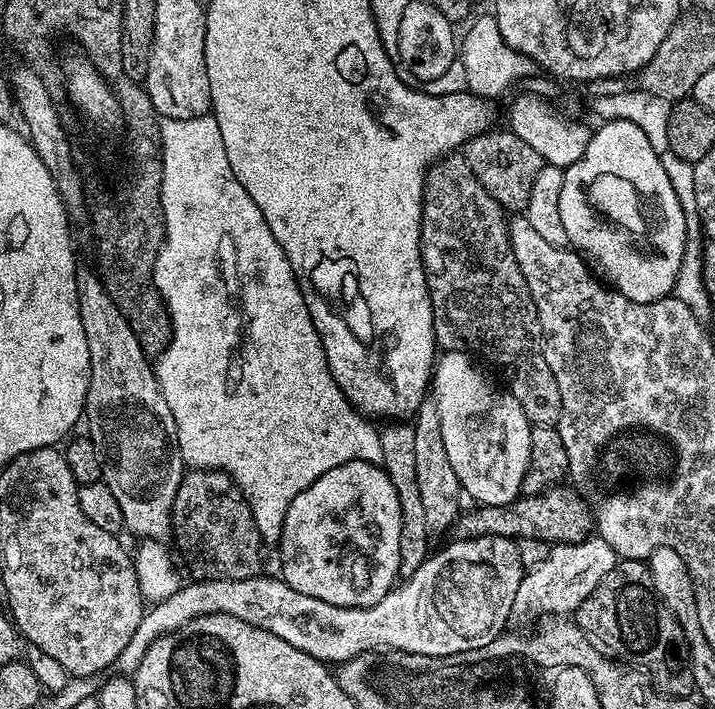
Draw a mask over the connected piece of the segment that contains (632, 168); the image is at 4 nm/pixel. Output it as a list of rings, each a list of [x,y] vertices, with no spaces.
[[[610,120],[599,126],[597,132],[595,129],[589,135],[584,156],[574,166],[564,169],[562,198],[558,202],[562,226],[566,226],[571,247],[584,257],[584,263],[603,283],[630,298],[630,302],[649,304],[673,295],[686,247],[686,215],[670,186],[660,154],[655,152],[646,134],[633,122]]]

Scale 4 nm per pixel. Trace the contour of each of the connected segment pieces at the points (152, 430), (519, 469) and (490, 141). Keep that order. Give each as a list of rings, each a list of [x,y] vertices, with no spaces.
[[[84,267],[77,271],[76,281],[82,330],[86,330],[86,346],[90,346],[90,386],[84,403],[86,424],[88,420],[86,435],[94,442],[94,450],[100,459],[100,479],[110,486],[110,492],[118,498],[118,506],[122,506],[124,528],[132,531],[136,538],[160,542],[163,536],[168,538],[172,535],[172,507],[186,471],[180,447],[176,444],[174,414],[170,414],[170,406],[166,406],[166,398],[162,398],[149,357],[138,342],[130,322],[104,289],[104,281],[93,269],[91,272]]]
[[[444,352],[443,355],[436,360],[434,371],[430,381],[430,396],[436,401],[438,406],[438,415],[442,418],[442,443],[446,446],[446,454],[450,457],[450,466],[454,466],[454,474],[458,474],[458,482],[460,483],[463,495],[465,497],[473,496],[475,503],[480,506],[489,508],[497,508],[503,504],[512,504],[520,496],[520,487],[522,486],[522,478],[526,478],[526,470],[530,462],[530,434],[533,430],[532,423],[526,418],[526,414],[522,410],[522,406],[518,402],[518,398],[514,398],[512,393],[503,387],[495,388],[482,373],[476,369],[477,361],[466,352]]]
[[[489,130],[471,136],[462,149],[462,155],[474,170],[478,182],[509,213],[516,214],[527,209],[530,190],[534,187],[534,178],[538,178],[538,170],[544,168],[545,162],[531,146],[526,146],[518,134],[510,130],[495,132]]]

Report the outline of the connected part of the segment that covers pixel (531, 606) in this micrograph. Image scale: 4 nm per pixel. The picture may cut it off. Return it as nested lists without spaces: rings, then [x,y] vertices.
[[[599,534],[589,535],[588,539],[573,544],[551,545],[546,562],[525,571],[524,579],[518,586],[518,594],[514,598],[512,616],[564,618],[575,613],[576,608],[582,606],[586,598],[590,598],[594,586],[598,586],[598,582],[602,582],[602,578],[606,578],[606,574],[614,570],[617,562],[616,552]]]

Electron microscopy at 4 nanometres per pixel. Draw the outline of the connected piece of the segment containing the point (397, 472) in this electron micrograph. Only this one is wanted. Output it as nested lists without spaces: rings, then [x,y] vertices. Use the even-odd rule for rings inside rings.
[[[388,422],[380,428],[382,438],[382,467],[384,473],[394,482],[398,493],[398,506],[402,506],[402,534],[398,538],[398,558],[400,559],[400,576],[407,578],[426,562],[430,555],[428,539],[430,533],[426,526],[426,513],[422,503],[422,493],[418,490],[418,473],[414,458],[414,430],[408,422]]]

